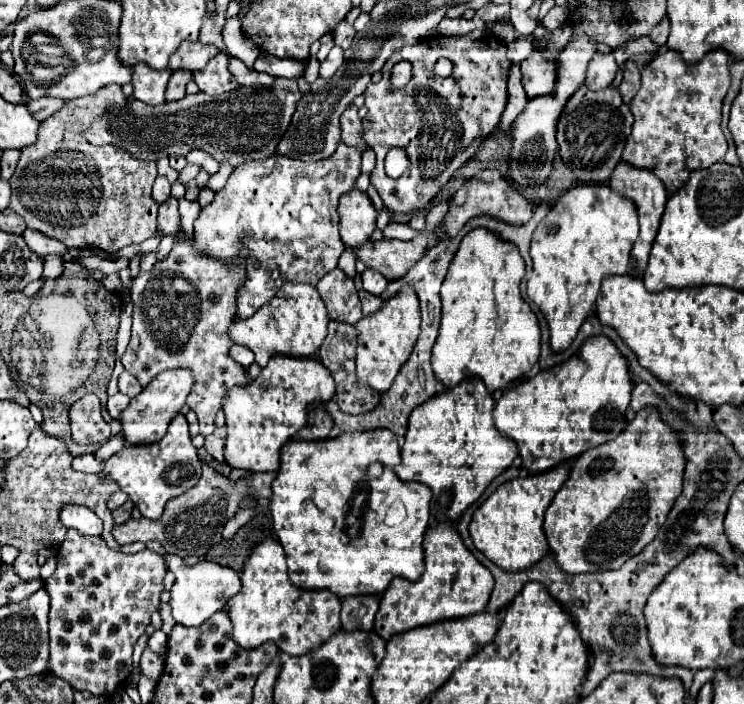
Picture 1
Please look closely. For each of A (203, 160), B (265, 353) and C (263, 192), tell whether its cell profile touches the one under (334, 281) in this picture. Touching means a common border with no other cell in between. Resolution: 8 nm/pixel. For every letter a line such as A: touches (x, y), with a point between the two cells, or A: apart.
A: apart
B: touches (323, 302)
C: touches (324, 275)

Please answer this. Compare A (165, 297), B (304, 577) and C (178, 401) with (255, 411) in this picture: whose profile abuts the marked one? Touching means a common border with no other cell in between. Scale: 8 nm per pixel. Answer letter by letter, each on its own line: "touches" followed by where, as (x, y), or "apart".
A: touches (231, 389)
B: touches (279, 453)
C: apart

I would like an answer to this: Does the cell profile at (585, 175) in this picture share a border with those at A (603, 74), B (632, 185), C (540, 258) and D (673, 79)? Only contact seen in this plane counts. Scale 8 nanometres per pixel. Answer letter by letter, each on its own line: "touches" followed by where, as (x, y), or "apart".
A: touches (595, 90)
B: touches (612, 171)
C: touches (593, 183)
D: touches (630, 131)

